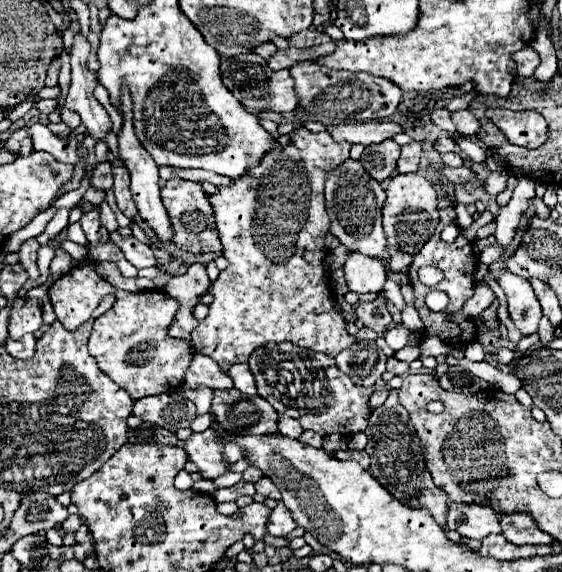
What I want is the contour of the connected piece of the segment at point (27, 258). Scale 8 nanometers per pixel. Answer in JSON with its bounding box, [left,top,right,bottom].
[19,238,41,280]

